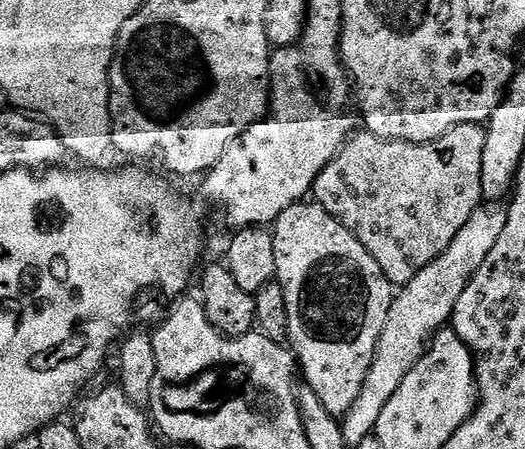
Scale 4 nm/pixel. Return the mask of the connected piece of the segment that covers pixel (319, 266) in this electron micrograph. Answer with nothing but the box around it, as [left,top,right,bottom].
[271,201,394,417]

